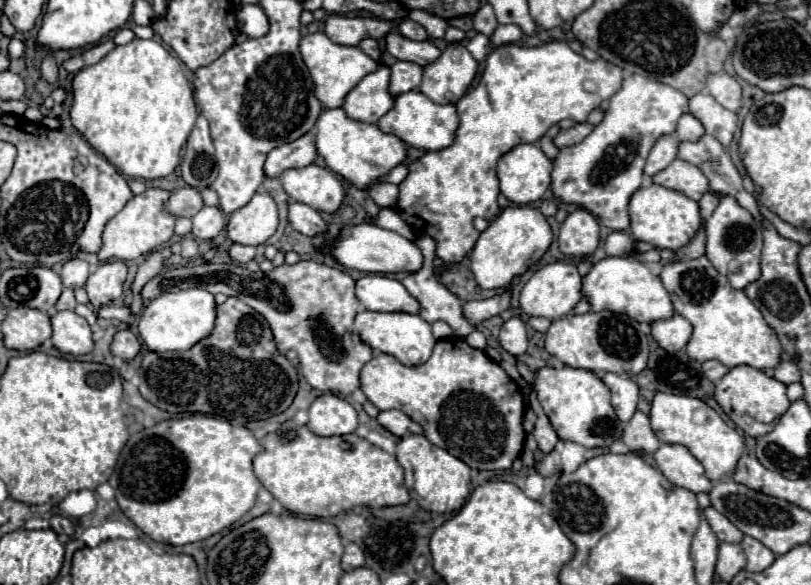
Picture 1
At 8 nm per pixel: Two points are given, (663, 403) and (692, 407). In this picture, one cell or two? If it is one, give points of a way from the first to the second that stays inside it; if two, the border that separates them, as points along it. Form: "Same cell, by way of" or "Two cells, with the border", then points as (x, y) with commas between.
Same cell, by way of (678, 400)

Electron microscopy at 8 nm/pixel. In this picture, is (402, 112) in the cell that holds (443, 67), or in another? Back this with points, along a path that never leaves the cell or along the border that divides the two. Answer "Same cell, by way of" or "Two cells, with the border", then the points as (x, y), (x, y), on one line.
Two cells, with the border (419, 89), (423, 95), (426, 95), (436, 104), (447, 104), (449, 102), (456, 105)

